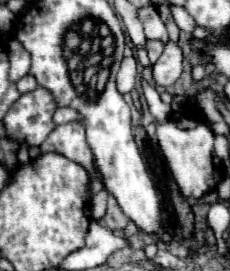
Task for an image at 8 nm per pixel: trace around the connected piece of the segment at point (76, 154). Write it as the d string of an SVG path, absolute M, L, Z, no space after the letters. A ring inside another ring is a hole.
M68 122L68 124L58 126L42 142L40 150L42 150L42 154L58 152L58 154L78 162L80 166L84 166L88 170L88 174L90 174L90 180L92 180L92 196L98 194L104 188L94 178L94 156L92 156L92 150L90 150L88 142L86 142L86 132L84 132L84 124L82 122Z

